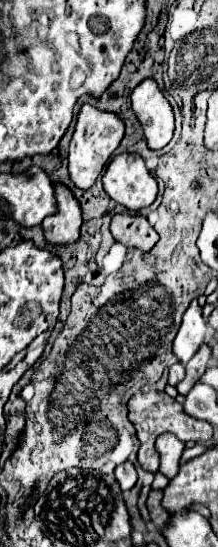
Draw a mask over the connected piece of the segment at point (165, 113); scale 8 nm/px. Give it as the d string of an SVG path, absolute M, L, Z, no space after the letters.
M152 78L140 82L134 88L132 110L144 130L144 140L150 150L160 150L172 140L174 134L172 106Z

